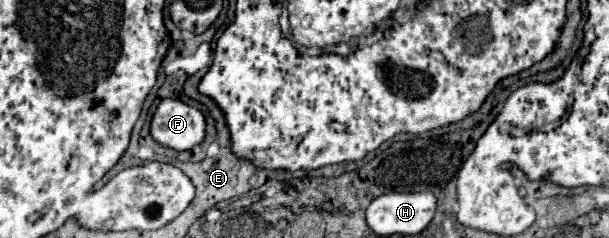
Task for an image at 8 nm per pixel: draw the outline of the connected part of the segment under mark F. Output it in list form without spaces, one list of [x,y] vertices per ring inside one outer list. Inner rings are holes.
[[[161,100],[151,120],[151,136],[173,150],[191,150],[205,140],[205,116],[181,100]]]

